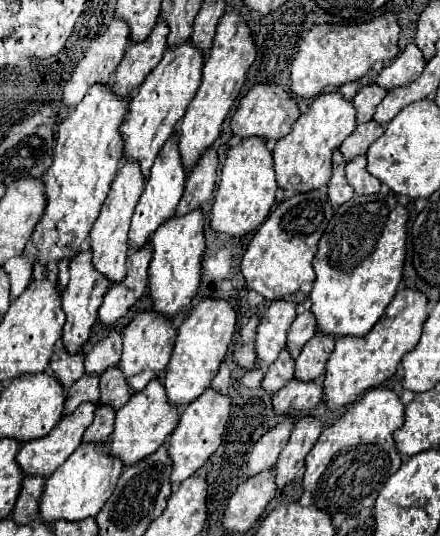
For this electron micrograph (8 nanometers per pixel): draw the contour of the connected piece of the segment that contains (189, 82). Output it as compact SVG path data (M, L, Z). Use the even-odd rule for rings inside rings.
M191 40L177 44L175 48L167 48L163 60L147 74L145 82L133 94L131 100L133 108L129 108L129 118L125 118L121 132L125 138L125 156L141 164L143 176L149 176L149 168L153 166L157 152L175 132L177 122L183 118L187 104L195 96L201 84L203 64L205 64L203 52Z

